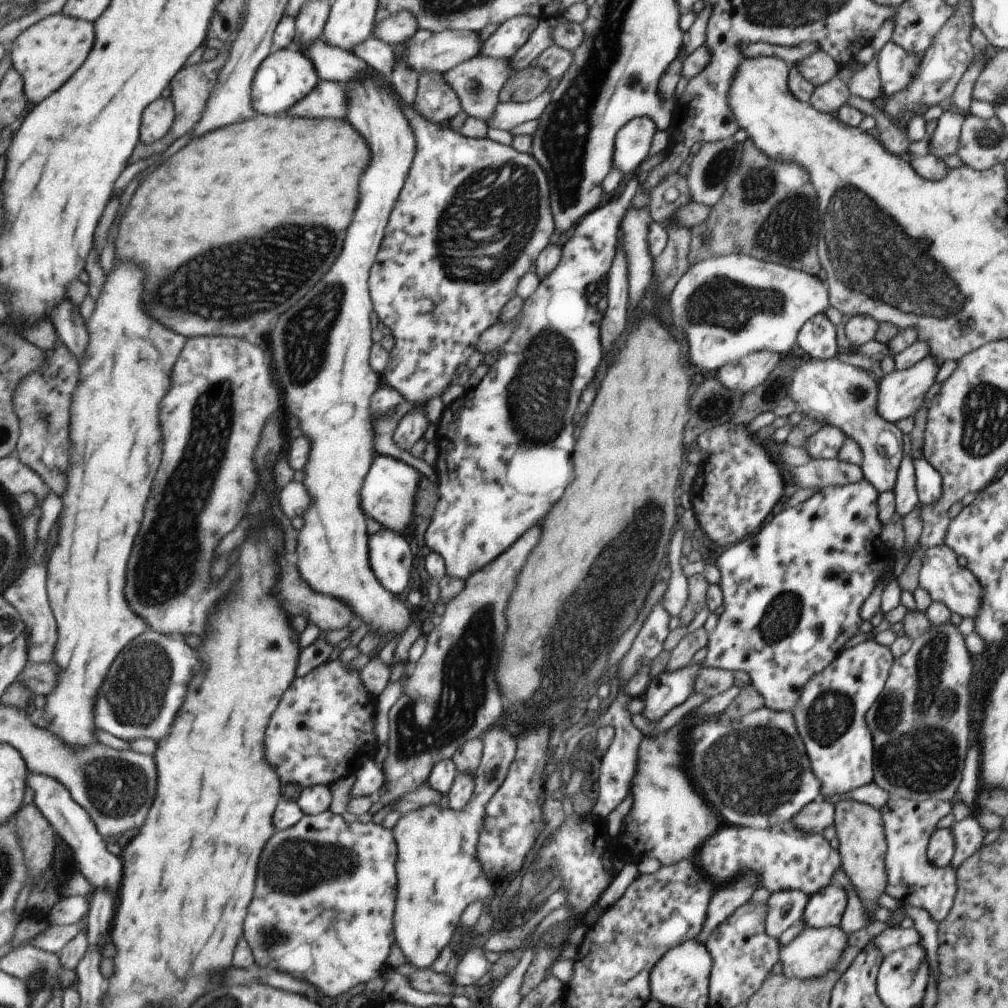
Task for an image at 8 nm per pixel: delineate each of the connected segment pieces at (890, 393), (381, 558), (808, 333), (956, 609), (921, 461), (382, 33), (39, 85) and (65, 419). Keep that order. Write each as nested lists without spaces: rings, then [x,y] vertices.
[[[929,353],[923,361],[917,362],[906,370],[895,370],[884,376],[877,389],[876,408],[878,414],[888,422],[895,423],[903,418],[914,416],[924,403],[924,398],[940,370],[938,358],[932,358]]]
[[[383,528],[371,536],[371,563],[376,578],[392,594],[404,593],[410,584],[412,550],[405,536]]]
[[[816,314],[800,330],[800,348],[812,358],[831,359],[840,349],[836,337],[835,316]]]
[[[933,546],[924,550],[922,566],[919,570],[919,586],[930,593],[932,602],[942,602],[950,612],[957,613],[962,618],[976,620],[984,606],[984,588],[979,579],[968,567],[958,565],[957,554],[951,547]]]
[[[923,456],[913,459],[913,464],[920,506],[934,504],[942,496],[941,474]]]
[[[400,10],[398,13],[390,14],[382,22],[377,20],[373,38],[382,40],[384,44],[393,48],[399,42],[412,38],[419,30],[418,20],[412,16],[412,12]]]
[[[64,9],[61,12],[52,14],[29,29],[26,29],[14,42],[11,44],[11,50],[14,52],[15,67],[24,75],[24,82],[27,84],[28,100],[36,105],[44,102],[46,98],[50,98],[54,92],[58,92],[88,60],[92,48],[94,48],[94,40],[96,40],[96,26],[92,22],[84,22],[80,18],[74,18],[70,14],[64,14]]]
[[[60,346],[50,352],[52,364],[28,374],[16,390],[16,410],[22,420],[22,437],[17,451],[18,457],[29,465],[54,490],[64,496],[68,490],[68,468],[72,458],[72,406],[74,392],[82,380],[82,368],[68,346]]]

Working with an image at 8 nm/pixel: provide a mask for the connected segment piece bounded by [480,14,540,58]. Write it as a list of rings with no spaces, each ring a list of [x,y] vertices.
[[[524,14],[509,18],[498,26],[498,29],[483,41],[481,56],[490,58],[511,58],[531,38],[540,24],[535,15]]]

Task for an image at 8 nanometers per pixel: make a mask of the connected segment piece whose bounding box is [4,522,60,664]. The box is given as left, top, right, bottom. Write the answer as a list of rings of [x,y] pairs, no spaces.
[[[60,522],[52,530],[46,562],[30,564],[28,570],[22,574],[22,578],[15,580],[4,595],[10,604],[13,604],[20,610],[20,614],[22,614],[22,618],[24,618],[24,622],[28,626],[27,632],[30,634],[30,661],[36,662],[36,664],[52,662],[52,658],[54,658],[52,654],[54,654],[56,644],[58,644],[58,622],[54,618],[50,596],[48,596],[48,560],[50,560],[50,554],[54,552],[54,548],[58,546],[58,538],[60,538]]]

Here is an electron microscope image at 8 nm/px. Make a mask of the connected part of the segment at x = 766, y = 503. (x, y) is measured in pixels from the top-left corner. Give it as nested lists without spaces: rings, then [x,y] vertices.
[[[726,422],[707,429],[694,442],[694,448],[708,453],[708,458],[691,489],[691,506],[698,525],[723,548],[751,537],[784,492],[778,468],[744,426],[748,424]]]

